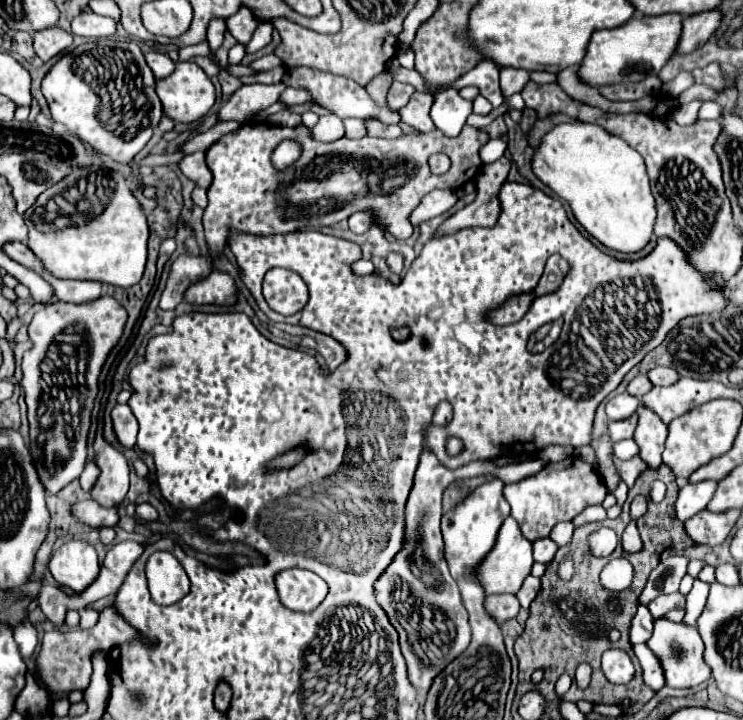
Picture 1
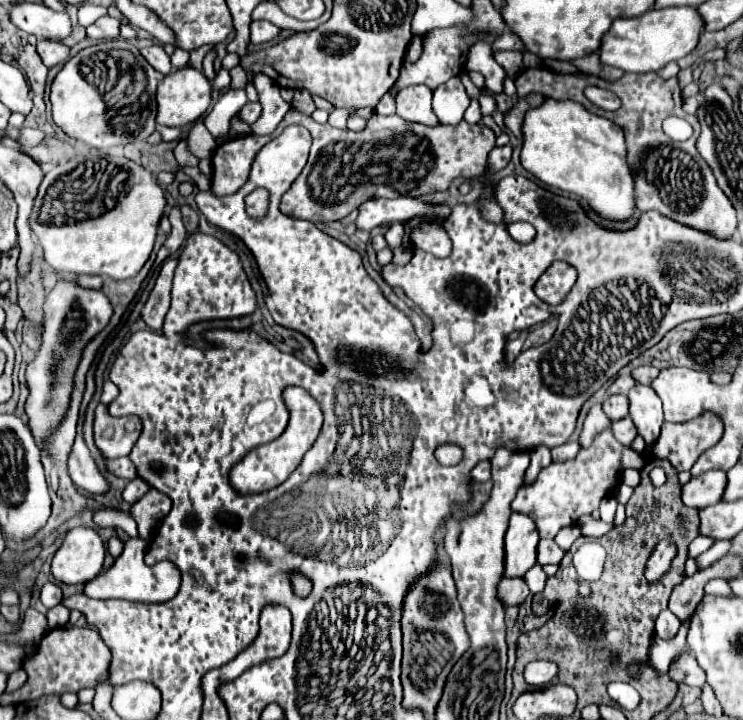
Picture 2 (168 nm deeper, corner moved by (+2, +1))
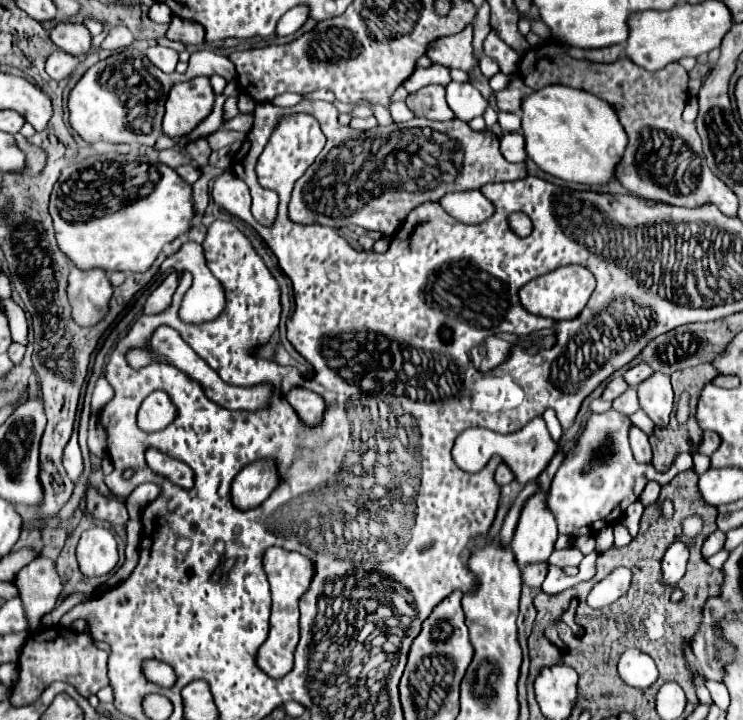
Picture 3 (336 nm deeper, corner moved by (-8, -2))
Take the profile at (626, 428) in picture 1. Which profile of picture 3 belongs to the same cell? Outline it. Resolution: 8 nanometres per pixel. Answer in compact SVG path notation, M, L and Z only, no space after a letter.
M636 425L630 427L630 445L632 445L632 453L634 459L638 463L650 463L652 459L652 451L650 451L650 443L644 431L640 431Z

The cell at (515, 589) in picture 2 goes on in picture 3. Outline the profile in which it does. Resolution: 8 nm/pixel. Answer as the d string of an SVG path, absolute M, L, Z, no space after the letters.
M538 563L538 565L526 565L522 569L522 581L528 587L540 587L544 577L546 577L546 565L548 563Z

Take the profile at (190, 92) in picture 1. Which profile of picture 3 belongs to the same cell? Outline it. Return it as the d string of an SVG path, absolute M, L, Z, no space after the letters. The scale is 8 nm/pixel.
M194 77L174 85L166 99L164 133L172 139L182 139L212 113L212 105L214 91L208 77Z

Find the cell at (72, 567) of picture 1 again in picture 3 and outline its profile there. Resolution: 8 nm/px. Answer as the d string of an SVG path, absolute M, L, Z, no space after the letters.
M92 527L82 533L76 547L76 561L86 577L100 577L110 573L118 563L118 549L114 535L104 527Z

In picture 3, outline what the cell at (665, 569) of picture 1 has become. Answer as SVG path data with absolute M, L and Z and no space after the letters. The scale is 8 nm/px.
M714 531L702 545L702 555L708 559L712 557L714 553L718 553L722 547L724 547L724 541L726 541L726 535L722 531Z

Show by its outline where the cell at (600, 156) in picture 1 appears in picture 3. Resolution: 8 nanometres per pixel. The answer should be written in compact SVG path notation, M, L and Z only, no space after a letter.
M548 85L522 101L522 131L526 139L528 157L548 175L558 177L570 183L582 185L608 185L616 181L618 161L622 161L628 137L618 121L616 111L596 95L590 95L580 89L570 89L564 85Z

